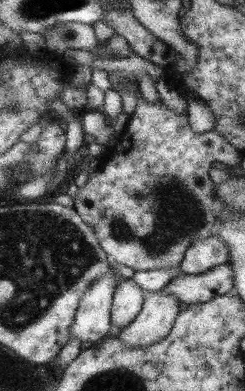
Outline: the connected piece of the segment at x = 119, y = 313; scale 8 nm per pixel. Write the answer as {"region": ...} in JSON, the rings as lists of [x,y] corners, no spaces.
{"region":[[[124,278],[119,281],[113,295],[111,307],[111,325],[123,329],[129,325],[141,311],[146,300],[147,291],[135,283],[133,278]]]}

